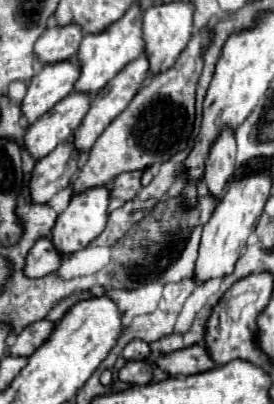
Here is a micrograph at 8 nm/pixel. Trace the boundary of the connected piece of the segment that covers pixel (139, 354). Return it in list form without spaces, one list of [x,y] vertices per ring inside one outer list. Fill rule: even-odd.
[[[131,340],[123,350],[125,360],[145,360],[149,354],[151,354],[149,344],[143,340]]]

